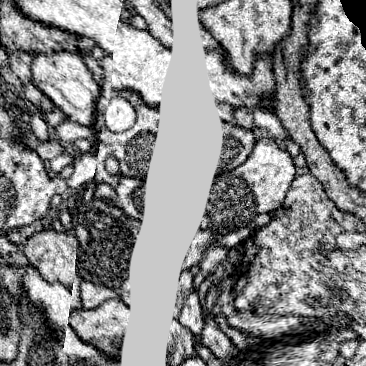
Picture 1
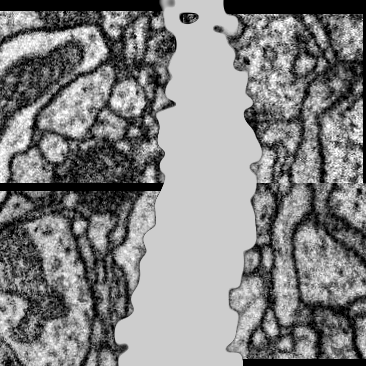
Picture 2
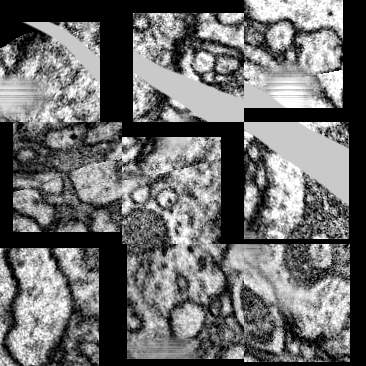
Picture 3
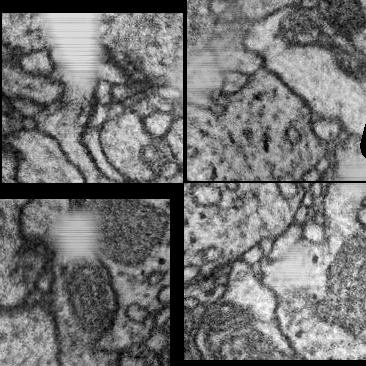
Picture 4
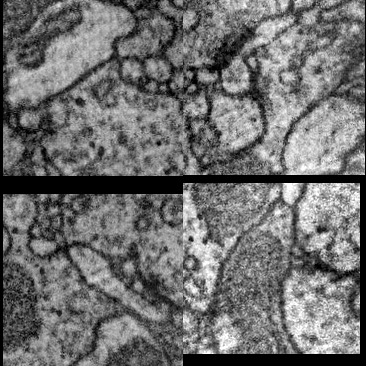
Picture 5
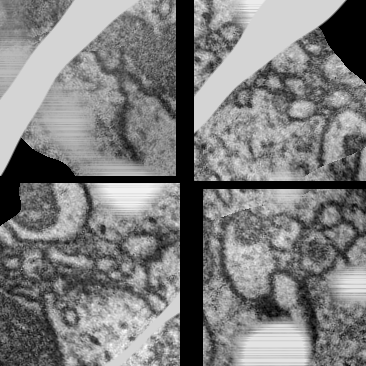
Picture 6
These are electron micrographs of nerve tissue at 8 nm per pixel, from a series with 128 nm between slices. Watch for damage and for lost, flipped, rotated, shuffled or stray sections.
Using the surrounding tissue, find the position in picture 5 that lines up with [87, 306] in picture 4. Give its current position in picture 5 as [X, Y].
[263, 279]

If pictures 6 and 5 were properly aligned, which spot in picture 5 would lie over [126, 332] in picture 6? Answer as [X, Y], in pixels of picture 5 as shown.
[176, 241]

